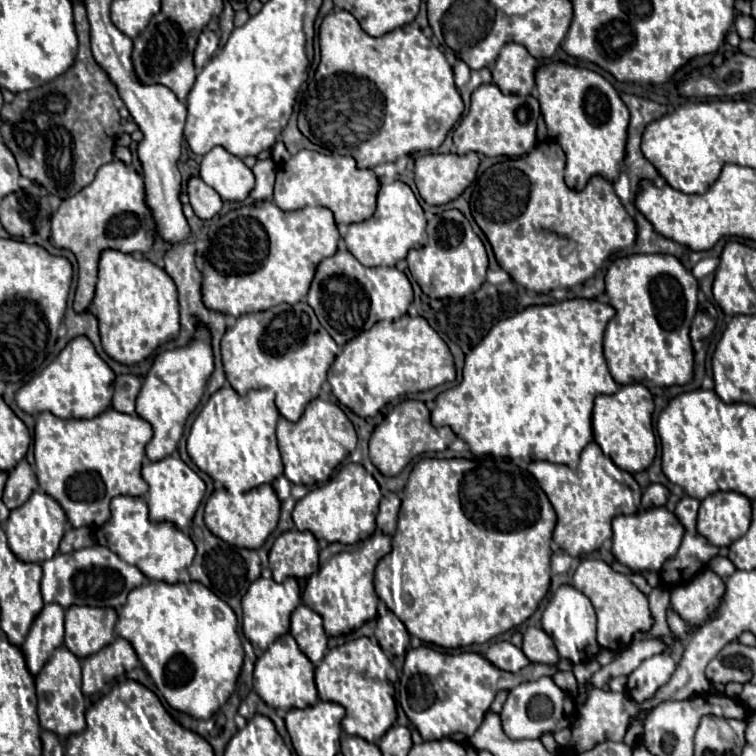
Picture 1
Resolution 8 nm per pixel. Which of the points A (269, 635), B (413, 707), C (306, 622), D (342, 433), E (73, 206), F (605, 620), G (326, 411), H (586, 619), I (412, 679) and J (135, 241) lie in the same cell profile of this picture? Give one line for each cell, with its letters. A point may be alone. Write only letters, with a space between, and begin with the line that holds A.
A
B I
C
D G
E J
F
H

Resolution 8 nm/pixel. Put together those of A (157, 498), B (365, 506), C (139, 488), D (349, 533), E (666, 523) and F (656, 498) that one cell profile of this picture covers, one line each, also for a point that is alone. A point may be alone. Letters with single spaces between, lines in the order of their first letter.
A
B D
C
E
F

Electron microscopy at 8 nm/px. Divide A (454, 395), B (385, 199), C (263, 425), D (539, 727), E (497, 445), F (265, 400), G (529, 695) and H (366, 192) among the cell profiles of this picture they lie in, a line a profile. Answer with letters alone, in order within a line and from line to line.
A E
B
C F
D G
H

